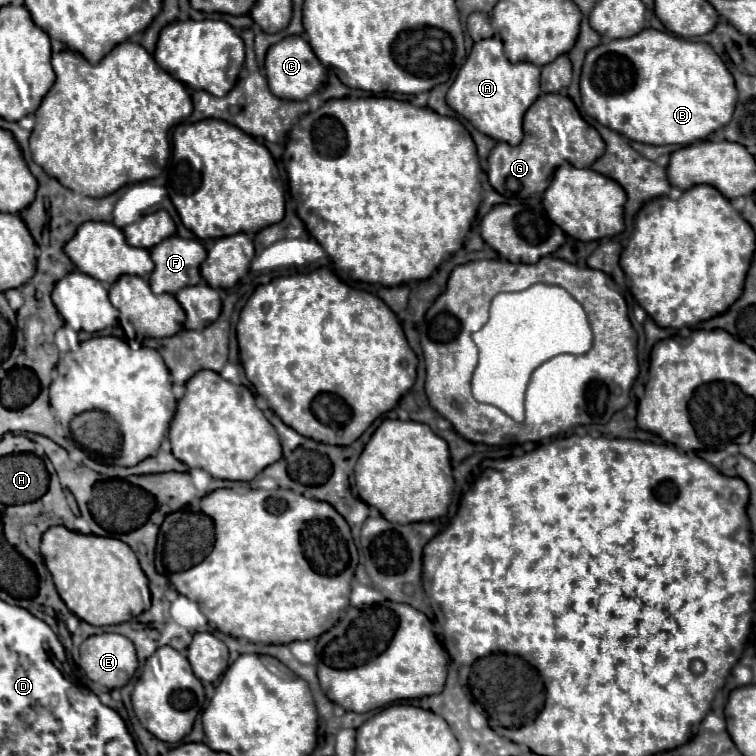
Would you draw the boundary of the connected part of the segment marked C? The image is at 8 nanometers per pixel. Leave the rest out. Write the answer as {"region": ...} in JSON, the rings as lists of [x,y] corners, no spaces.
{"region":[[[290,36],[274,44],[266,54],[264,68],[272,94],[284,100],[306,100],[324,80],[324,66],[302,36]]]}

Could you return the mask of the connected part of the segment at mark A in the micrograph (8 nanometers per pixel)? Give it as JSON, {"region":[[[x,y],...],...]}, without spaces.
{"region":[[[492,36],[472,46],[464,66],[460,68],[454,84],[446,94],[446,102],[476,130],[484,132],[486,136],[492,136],[498,142],[508,142],[516,146],[524,136],[522,130],[524,112],[538,98],[538,94],[540,94],[540,68],[528,62],[510,64],[502,52],[502,40],[498,36]]]}

